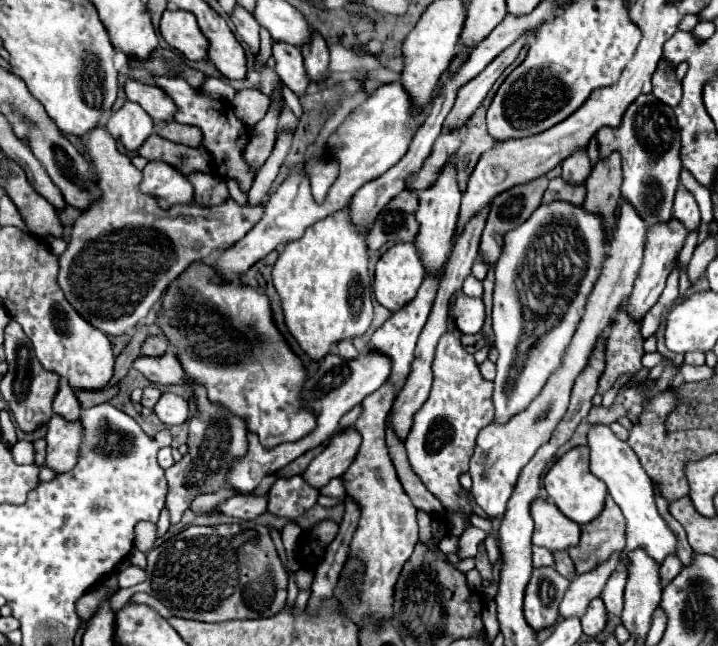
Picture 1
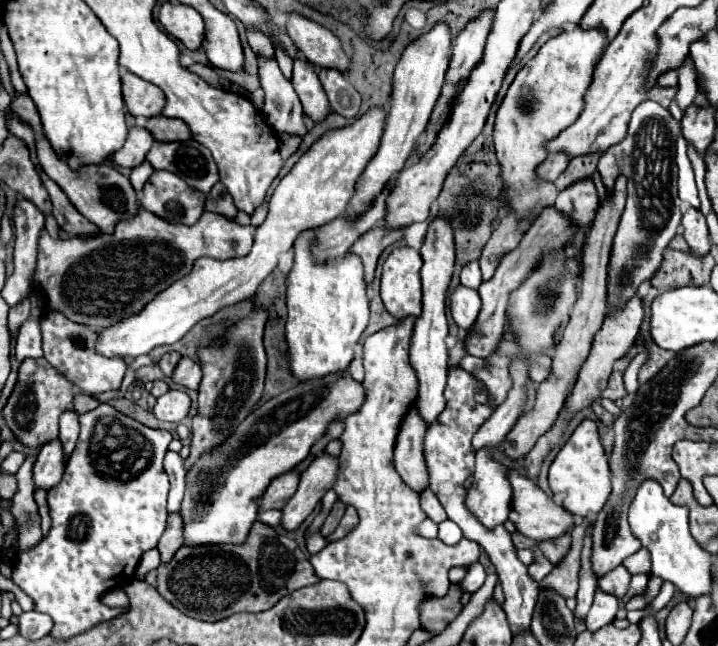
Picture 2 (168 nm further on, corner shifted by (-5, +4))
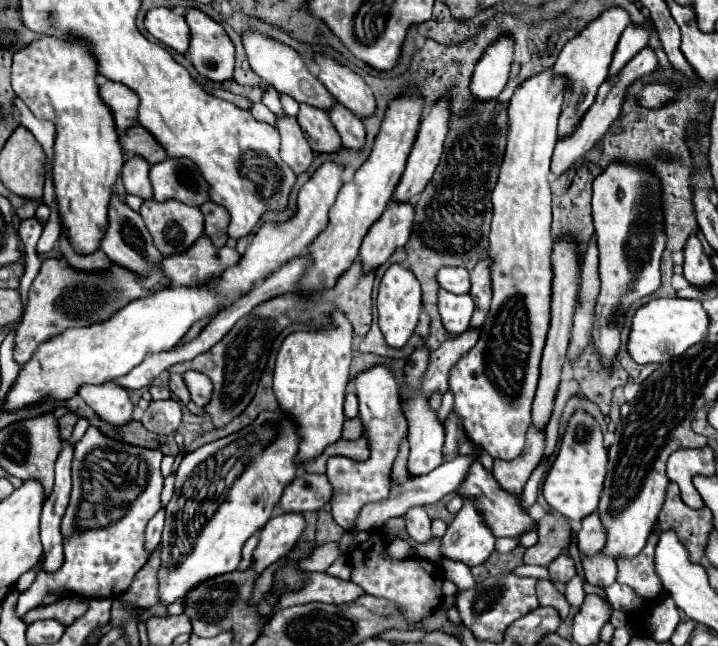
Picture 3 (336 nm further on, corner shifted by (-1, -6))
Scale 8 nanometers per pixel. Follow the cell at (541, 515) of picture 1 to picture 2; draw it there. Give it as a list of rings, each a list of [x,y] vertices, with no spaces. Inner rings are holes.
[[[515,470],[509,474],[509,480],[511,480],[511,486],[513,486],[513,504],[511,504],[509,520],[517,526],[517,530],[521,534],[525,534],[531,540],[543,542],[543,540],[559,538],[559,536],[567,534],[575,526],[573,516],[563,506],[555,504],[553,498],[549,498],[537,484],[533,484],[531,480],[527,480],[525,476],[521,476]]]

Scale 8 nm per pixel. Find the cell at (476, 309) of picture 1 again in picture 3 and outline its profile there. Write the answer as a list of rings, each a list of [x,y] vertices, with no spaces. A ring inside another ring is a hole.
[[[441,288],[437,308],[439,308],[441,322],[449,334],[457,336],[469,328],[473,316],[473,300],[469,294],[457,296]]]

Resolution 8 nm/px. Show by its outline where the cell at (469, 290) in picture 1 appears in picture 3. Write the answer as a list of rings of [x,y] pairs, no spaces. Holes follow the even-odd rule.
[[[441,268],[437,272],[437,282],[441,288],[453,294],[469,292],[469,272],[465,268]]]

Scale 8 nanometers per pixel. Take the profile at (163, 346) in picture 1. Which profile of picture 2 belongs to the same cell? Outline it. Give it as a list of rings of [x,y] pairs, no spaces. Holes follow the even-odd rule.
[[[169,352],[169,354],[165,354],[165,356],[161,356],[159,358],[159,368],[161,368],[161,372],[165,372],[165,376],[171,376],[171,372],[173,372],[173,368],[175,368],[175,364],[179,362],[179,358],[181,358],[181,354],[179,352]]]

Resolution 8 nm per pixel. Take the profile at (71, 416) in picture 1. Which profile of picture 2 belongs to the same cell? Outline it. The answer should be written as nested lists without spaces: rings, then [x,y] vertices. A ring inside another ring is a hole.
[[[65,410],[59,422],[59,438],[63,442],[63,450],[67,456],[73,452],[77,436],[79,436],[79,414],[75,410]]]

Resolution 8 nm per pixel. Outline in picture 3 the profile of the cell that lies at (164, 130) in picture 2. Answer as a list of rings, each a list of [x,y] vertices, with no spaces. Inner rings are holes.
[[[133,126],[123,134],[119,134],[119,142],[125,152],[145,158],[151,166],[165,160],[165,150],[155,142],[155,138],[143,126]]]

